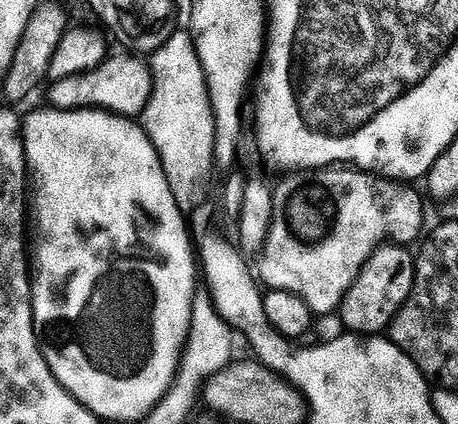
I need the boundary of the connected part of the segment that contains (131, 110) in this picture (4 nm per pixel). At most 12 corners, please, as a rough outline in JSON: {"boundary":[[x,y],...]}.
{"boundary":[[106,58],[54,82],[48,104],[130,119],[152,95],[144,60]]}

